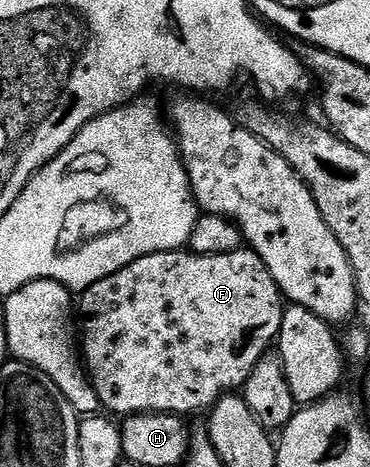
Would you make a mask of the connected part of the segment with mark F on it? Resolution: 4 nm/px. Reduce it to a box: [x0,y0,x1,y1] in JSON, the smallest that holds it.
[79,248,286,416]

